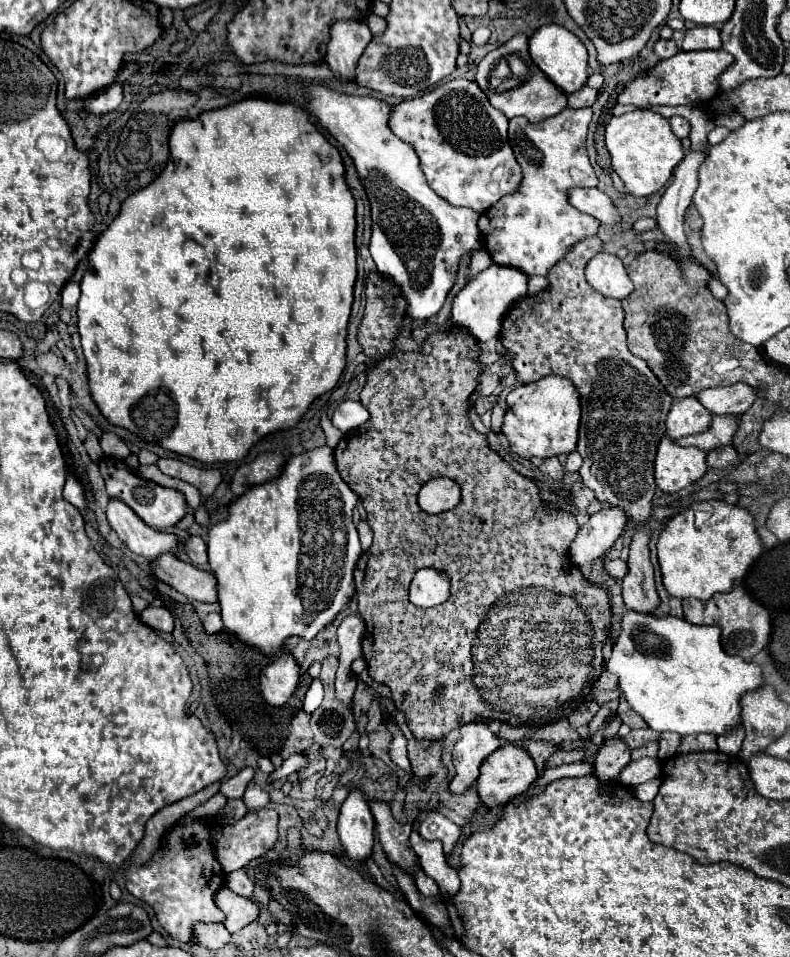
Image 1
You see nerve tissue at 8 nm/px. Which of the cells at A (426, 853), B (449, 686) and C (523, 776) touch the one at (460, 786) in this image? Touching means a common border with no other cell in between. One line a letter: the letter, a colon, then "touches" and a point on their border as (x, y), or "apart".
A: apart
B: touches (473, 722)
C: touches (484, 760)

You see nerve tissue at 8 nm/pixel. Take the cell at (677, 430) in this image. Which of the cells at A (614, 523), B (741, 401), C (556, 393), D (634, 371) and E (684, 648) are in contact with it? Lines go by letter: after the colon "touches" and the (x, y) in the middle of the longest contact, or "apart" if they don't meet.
A: apart
B: touches (703, 405)
C: apart
D: touches (666, 418)
E: apart

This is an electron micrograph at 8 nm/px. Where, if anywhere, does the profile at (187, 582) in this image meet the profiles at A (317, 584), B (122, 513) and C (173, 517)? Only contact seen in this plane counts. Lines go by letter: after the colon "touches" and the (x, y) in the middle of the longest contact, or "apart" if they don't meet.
A: touches (216, 587)
B: touches (164, 552)
C: apart

